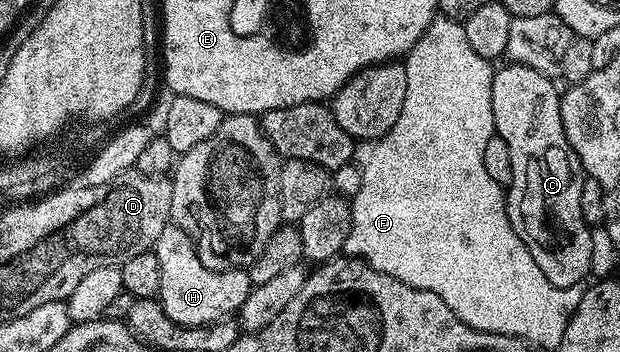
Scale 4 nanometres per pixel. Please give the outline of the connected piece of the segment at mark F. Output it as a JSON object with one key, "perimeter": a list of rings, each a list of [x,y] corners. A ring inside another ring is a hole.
{"perimeter":[[[447,17],[433,19],[431,25],[426,29],[426,33],[422,33],[422,37],[418,37],[418,41],[408,50],[408,54],[403,56],[402,62],[406,69],[406,101],[402,101],[402,113],[398,113],[398,121],[394,121],[394,129],[390,129],[390,133],[386,133],[379,141],[356,143],[354,163],[355,166],[360,166],[360,188],[357,189],[356,196],[351,196],[350,199],[352,224],[350,233],[346,237],[344,251],[349,256],[364,260],[374,269],[378,269],[406,285],[426,289],[430,293],[442,297],[442,301],[448,299],[448,295],[456,295],[456,291],[460,291],[460,303],[468,303],[468,307],[476,307],[476,303],[480,303],[480,307],[492,307],[492,311],[488,311],[488,319],[480,319],[480,323],[488,323],[488,327],[492,327],[490,333],[500,333],[500,327],[504,327],[504,335],[509,335],[511,331],[536,331],[536,327],[532,327],[532,323],[528,323],[528,315],[524,315],[524,319],[520,319],[520,299],[524,299],[524,303],[528,303],[528,291],[536,291],[536,287],[544,287],[546,279],[540,279],[540,275],[536,275],[536,271],[532,271],[532,263],[528,263],[530,253],[526,249],[526,245],[522,245],[522,241],[518,237],[518,233],[514,233],[510,221],[504,223],[505,217],[508,216],[505,188],[500,187],[498,181],[494,181],[494,177],[490,177],[490,173],[486,173],[486,165],[482,165],[482,153],[486,149],[486,141],[490,141],[490,137],[496,134],[494,111],[492,105],[480,103],[480,99],[466,99],[466,85],[456,83],[456,27],[460,23],[461,20]],[[472,179],[476,179],[476,191],[468,191],[468,187],[472,187]],[[440,207],[444,207],[444,211],[448,211],[448,215],[452,215],[452,211],[456,211],[456,207],[460,207],[460,235],[456,235],[456,219],[452,219],[452,231],[448,231],[448,219],[436,219],[436,211],[440,211]]]}

